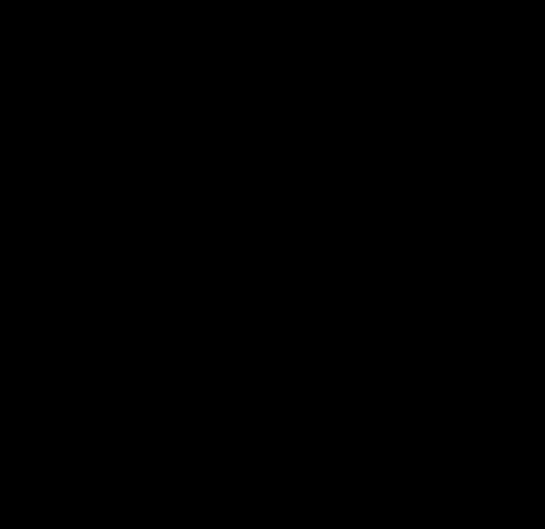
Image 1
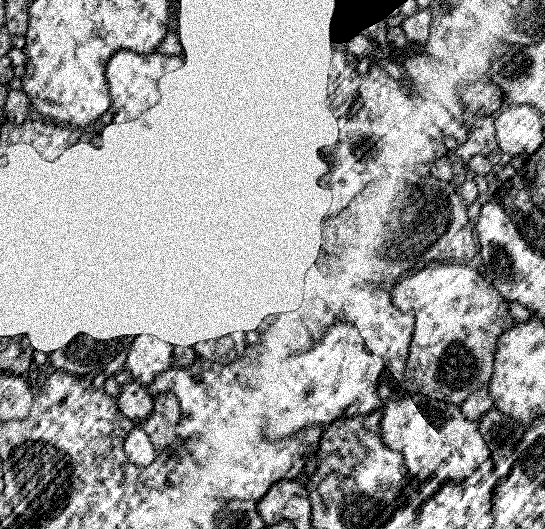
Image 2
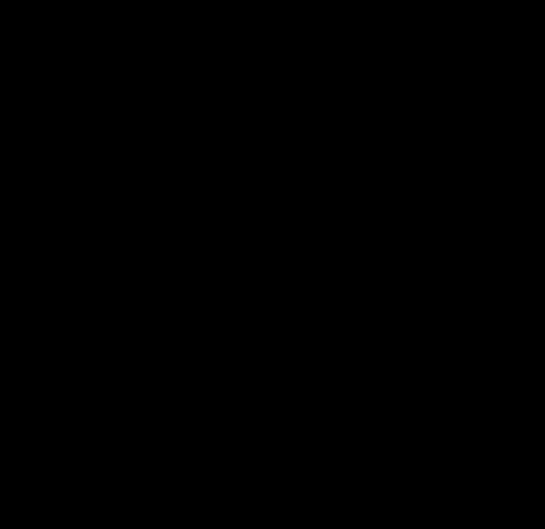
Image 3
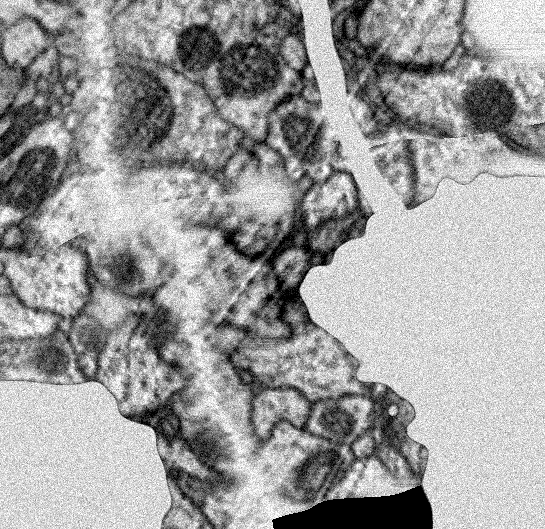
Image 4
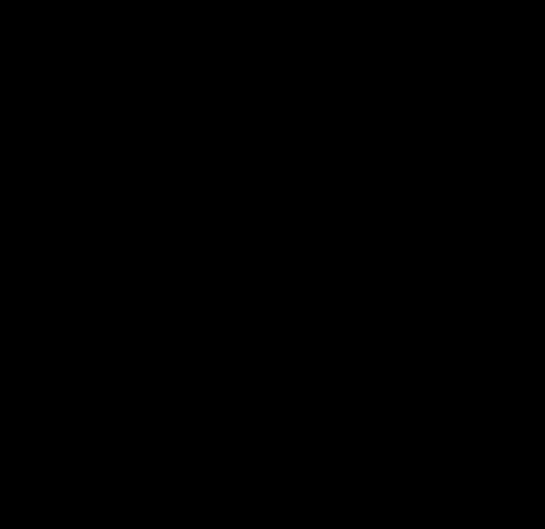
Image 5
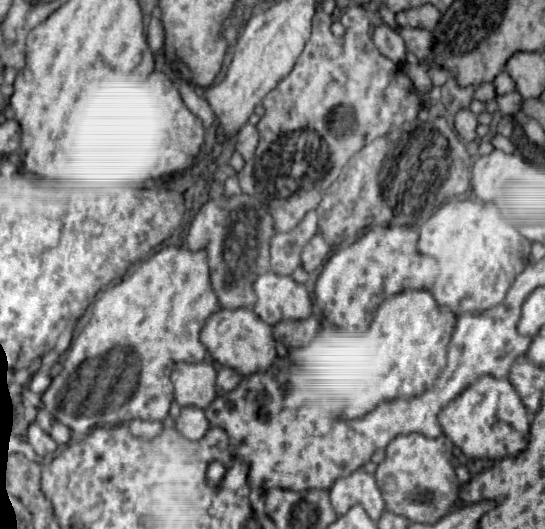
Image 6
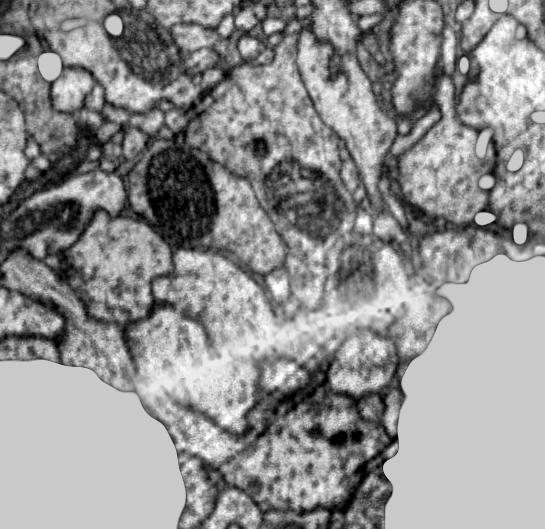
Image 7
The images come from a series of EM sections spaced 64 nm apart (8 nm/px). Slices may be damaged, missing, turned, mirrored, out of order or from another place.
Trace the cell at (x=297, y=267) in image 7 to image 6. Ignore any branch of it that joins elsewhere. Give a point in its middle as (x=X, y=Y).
(x=285, y=247)

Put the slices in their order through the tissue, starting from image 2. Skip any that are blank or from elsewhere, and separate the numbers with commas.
2, 4, 6, 7

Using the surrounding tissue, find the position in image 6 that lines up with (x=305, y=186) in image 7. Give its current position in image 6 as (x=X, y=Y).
(x=293, y=156)

